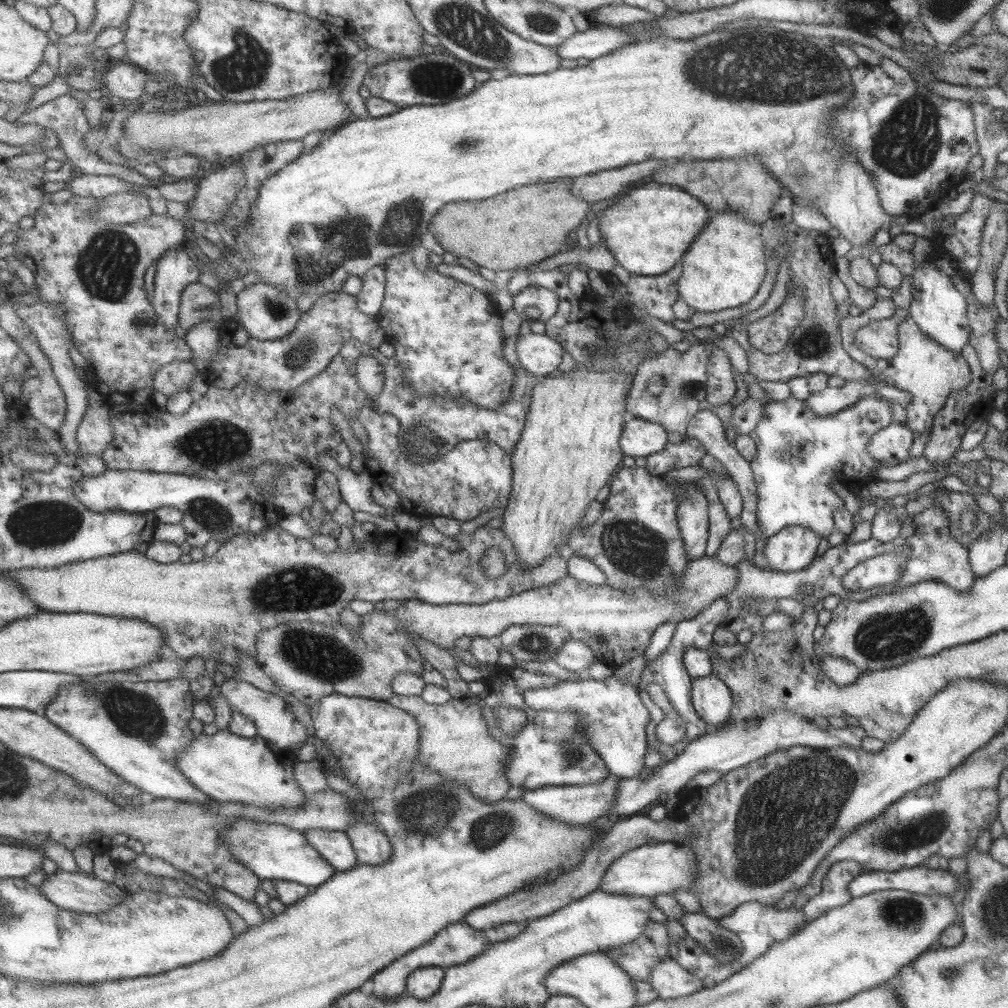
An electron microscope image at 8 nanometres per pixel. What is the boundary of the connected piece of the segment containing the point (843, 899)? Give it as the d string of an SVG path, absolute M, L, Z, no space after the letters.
M846 860L834 863L822 880L822 892L812 896L811 900L801 909L805 922L810 923L817 917L834 908L845 906L853 896L850 894L850 881L863 872L860 862Z

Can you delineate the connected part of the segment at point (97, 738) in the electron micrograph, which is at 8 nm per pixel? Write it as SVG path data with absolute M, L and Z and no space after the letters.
M176 678L162 681L100 681L94 687L86 687L86 679L74 685L72 689L64 689L60 697L56 697L46 708L50 720L60 725L60 728L81 740L92 749L100 760L104 761L113 772L124 778L129 784L134 784L147 794L147 797L168 798L181 802L195 804L213 804L218 802L207 793L201 792L181 772L179 762L184 749L196 739L190 722L195 718L195 705L198 699L192 692L190 679Z

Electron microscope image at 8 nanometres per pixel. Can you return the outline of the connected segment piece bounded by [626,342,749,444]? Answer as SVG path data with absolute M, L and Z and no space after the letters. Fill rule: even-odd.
M711 343L690 344L690 349L687 352L680 353L675 349L667 348L660 356L644 360L639 366L638 371L634 375L633 384L628 390L626 396L627 412L635 417L642 418L647 422L660 424L668 432L677 432L682 438L690 438L687 435L687 427L691 422L691 418L699 410L708 410L716 413L722 420L726 439L734 444L737 439L736 430L732 427L730 416L734 412L734 406L742 404L748 398L748 383L738 380L738 392L734 392L734 396L722 404L722 406L714 406L707 401L707 363L714 352L721 351ZM654 376L662 377L664 385L662 392L658 395L652 395L648 391L648 380Z

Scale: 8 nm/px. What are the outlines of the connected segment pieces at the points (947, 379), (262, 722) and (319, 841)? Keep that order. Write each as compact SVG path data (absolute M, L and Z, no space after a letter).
M908 316L899 326L899 352L892 359L872 359L860 356L860 352L852 352L852 356L856 356L856 360L860 360L860 364L868 368L872 375L879 376L889 385L908 394L910 403L905 408L908 420L903 424L916 435L930 434L934 416L940 412L948 396L956 390L962 390L972 380L967 361L939 345L928 339Z
M229 678L224 682L221 692L230 699L232 708L235 711L240 711L257 722L259 736L272 740L278 747L283 749L292 748L292 746L296 746L300 742L305 744L310 740L308 727L298 719L294 707L276 693L266 692L240 678Z
M307 831L306 836L313 846L340 871L352 870L361 864L355 842L343 831Z

